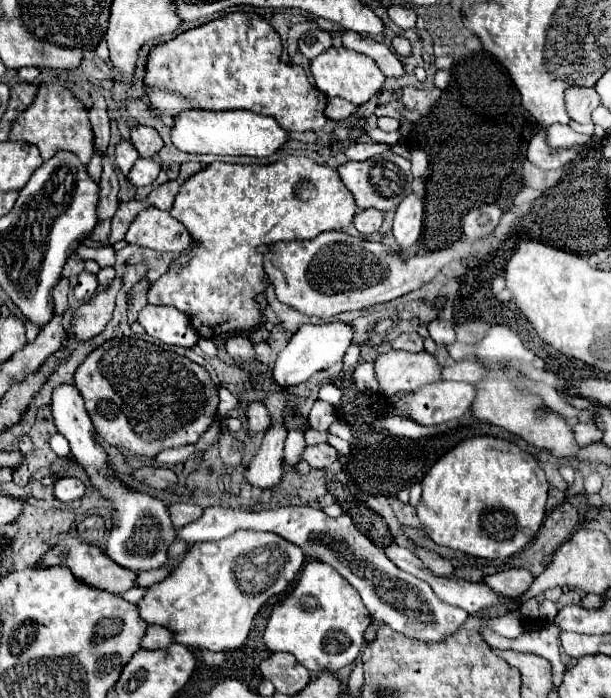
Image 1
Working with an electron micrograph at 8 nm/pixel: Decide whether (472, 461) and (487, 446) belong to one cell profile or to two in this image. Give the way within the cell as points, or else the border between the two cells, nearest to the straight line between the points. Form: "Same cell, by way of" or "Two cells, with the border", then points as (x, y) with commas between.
Same cell, by way of (475, 450)

